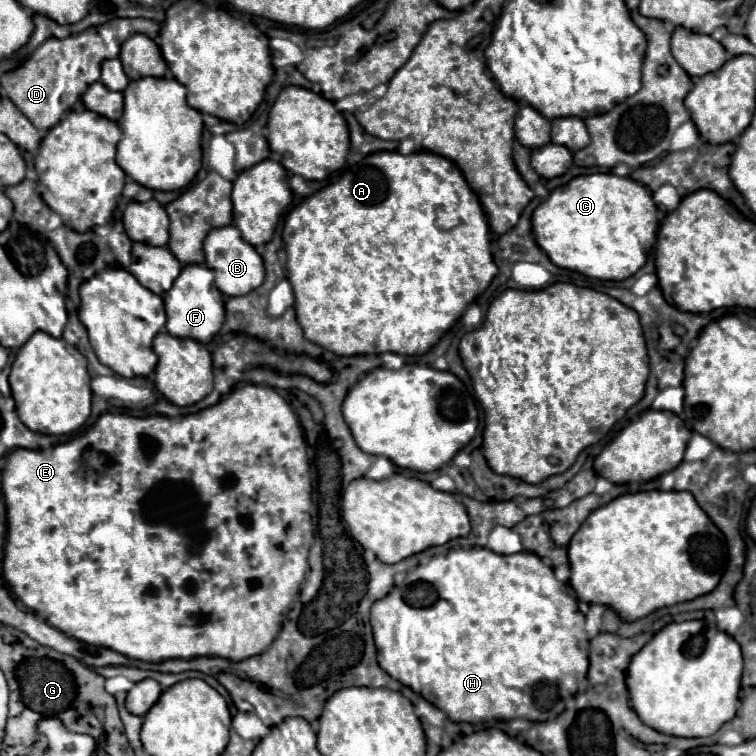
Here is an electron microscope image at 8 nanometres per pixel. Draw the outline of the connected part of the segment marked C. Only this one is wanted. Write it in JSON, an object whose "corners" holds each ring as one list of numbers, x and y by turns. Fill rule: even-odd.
{"corners":[[612,172,576,176,563,186,560,190,554,190,548,200,544,200,532,214,532,232,538,246,550,256,556,266,576,270,590,278,624,280,636,274,646,264,658,230,656,204,648,188,634,182,632,178,622,178]]}

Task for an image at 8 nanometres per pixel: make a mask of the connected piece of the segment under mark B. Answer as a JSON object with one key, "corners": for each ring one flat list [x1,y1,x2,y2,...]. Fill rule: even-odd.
{"corners":[[230,224,224,228,212,230,204,242,204,254,206,254,206,266,216,272,214,282,224,296,242,296,262,284,262,278,264,278,262,258,254,250,254,246,242,240,240,230,236,226]]}

